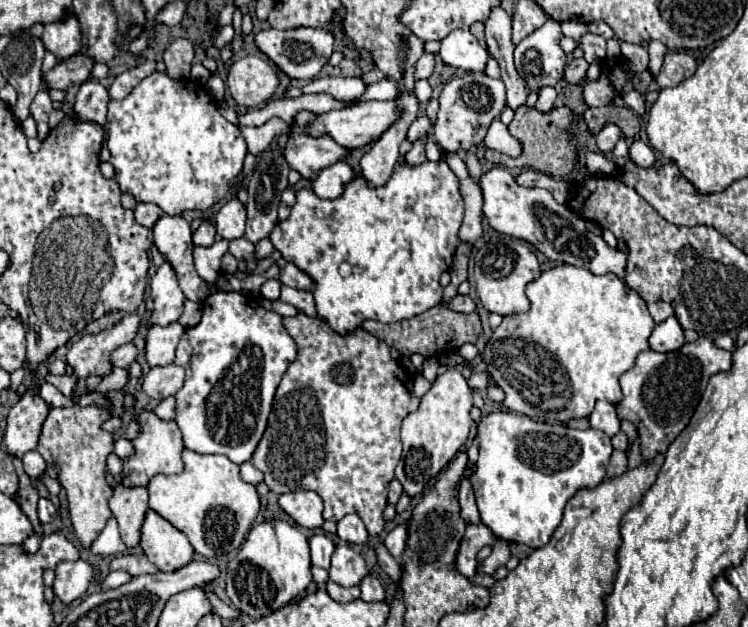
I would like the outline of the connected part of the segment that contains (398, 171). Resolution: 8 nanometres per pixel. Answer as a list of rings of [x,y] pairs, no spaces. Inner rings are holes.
[[[400,160],[388,184],[380,188],[368,188],[362,176],[356,176],[336,200],[320,200],[312,190],[300,190],[296,198],[290,218],[274,226],[270,240],[286,262],[294,262],[312,276],[316,282],[314,302],[318,318],[334,332],[346,336],[346,332],[354,332],[364,320],[398,322],[414,318],[442,302],[440,274],[452,264],[456,246],[460,244],[458,230],[464,218],[460,182],[444,160],[426,160],[420,166],[406,166],[404,160]],[[344,262],[352,268],[350,276],[340,276],[338,272]]]

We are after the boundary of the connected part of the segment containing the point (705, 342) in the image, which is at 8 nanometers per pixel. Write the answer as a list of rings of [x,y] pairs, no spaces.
[[[704,336],[696,342],[684,344],[676,352],[660,354],[646,350],[636,358],[636,366],[620,378],[624,398],[616,404],[616,412],[620,420],[628,420],[638,428],[640,454],[644,462],[668,450],[672,440],[686,428],[694,414],[708,378],[720,370],[730,370],[730,366],[732,354],[716,348],[714,342]]]

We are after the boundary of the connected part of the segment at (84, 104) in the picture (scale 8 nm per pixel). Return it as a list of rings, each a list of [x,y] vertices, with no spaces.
[[[88,80],[80,86],[80,92],[76,94],[74,110],[78,116],[82,116],[82,120],[94,120],[96,124],[102,124],[104,128],[108,102],[110,102],[108,90],[100,82]]]

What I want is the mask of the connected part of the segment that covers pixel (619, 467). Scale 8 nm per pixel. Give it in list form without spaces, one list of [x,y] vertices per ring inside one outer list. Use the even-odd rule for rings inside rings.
[[[614,450],[612,460],[610,460],[608,468],[606,468],[606,480],[612,480],[614,476],[620,476],[622,472],[626,472],[626,464],[628,464],[626,454],[620,452],[620,450]]]

